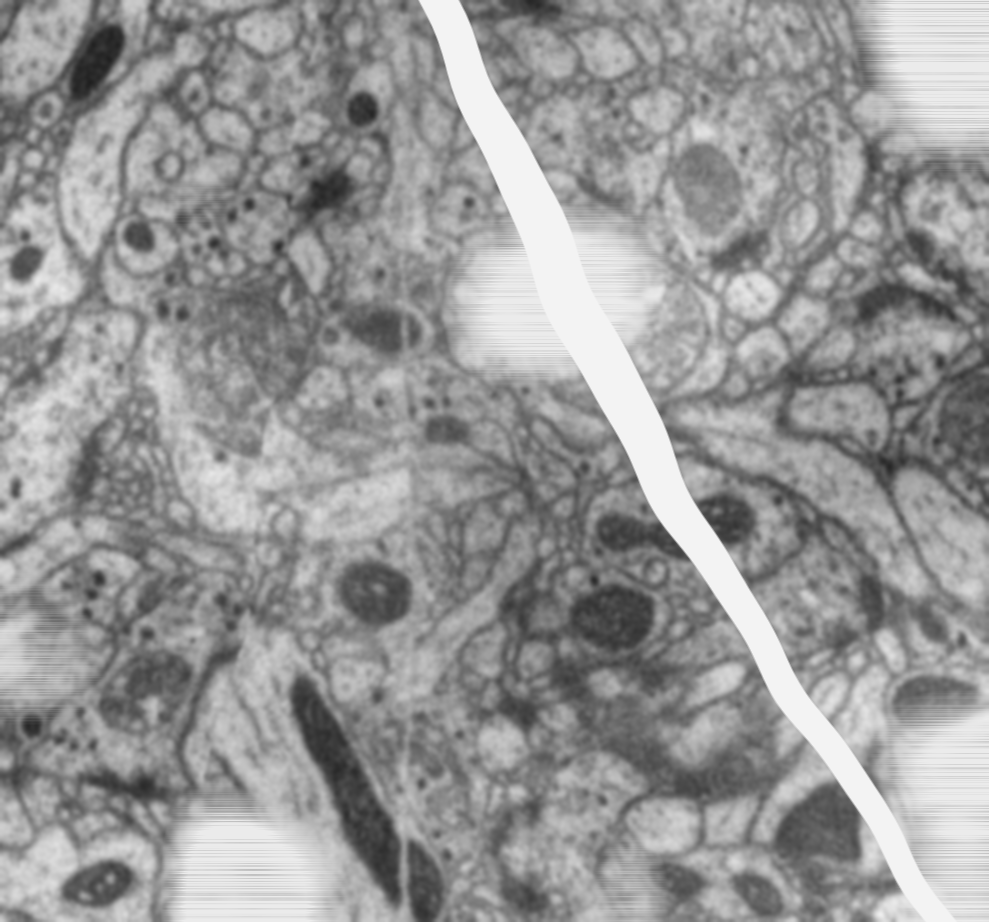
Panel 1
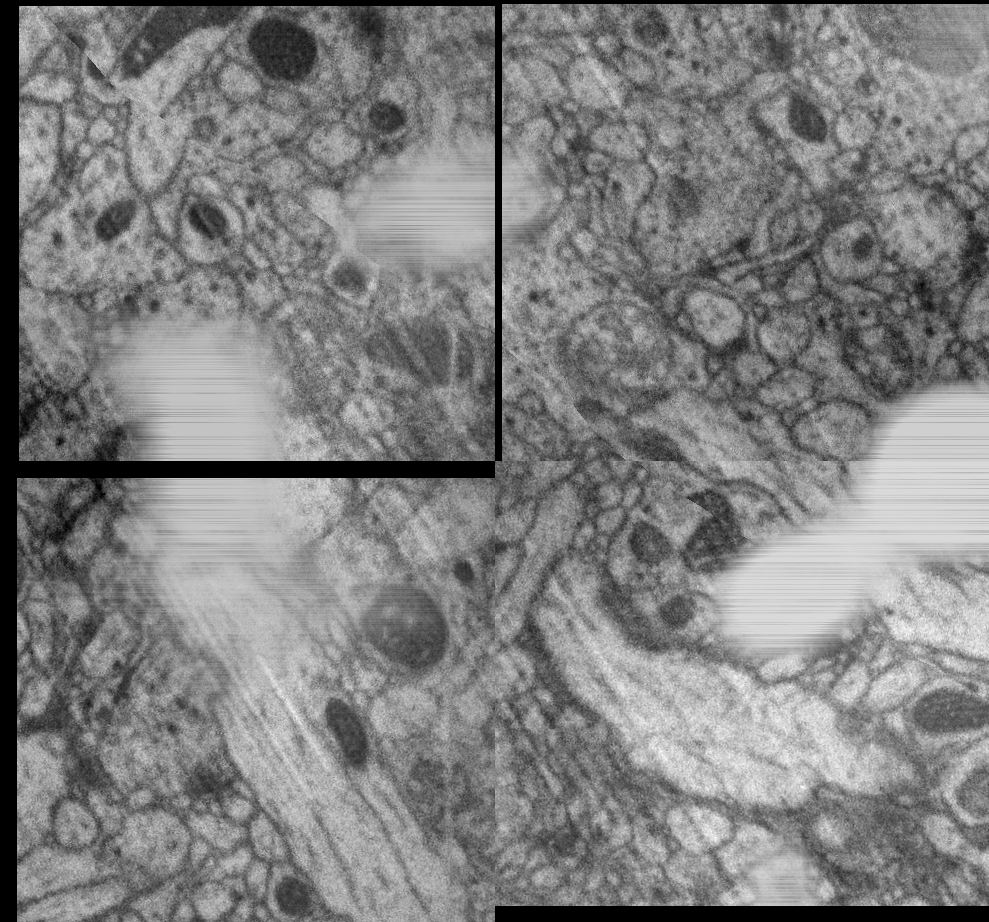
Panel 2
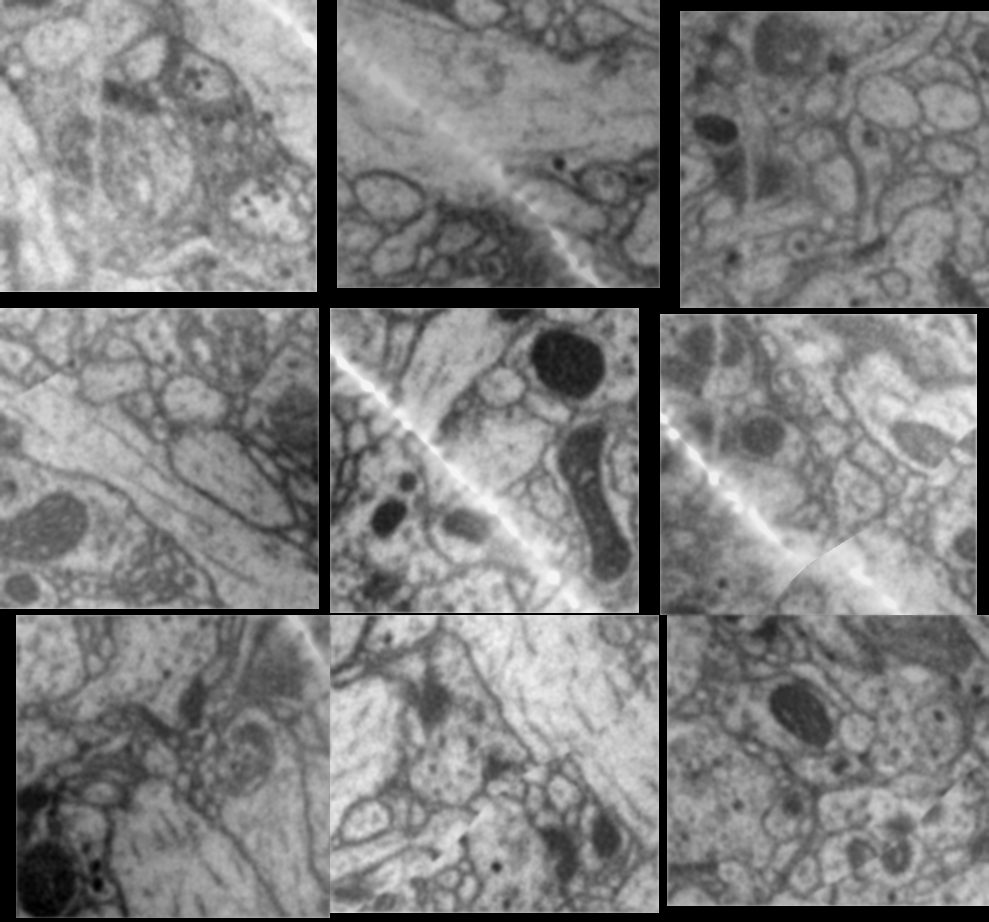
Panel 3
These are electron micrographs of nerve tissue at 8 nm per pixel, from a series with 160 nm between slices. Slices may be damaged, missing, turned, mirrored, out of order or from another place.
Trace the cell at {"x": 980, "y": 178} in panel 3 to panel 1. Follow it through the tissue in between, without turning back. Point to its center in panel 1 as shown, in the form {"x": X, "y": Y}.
{"x": 595, "y": 126}

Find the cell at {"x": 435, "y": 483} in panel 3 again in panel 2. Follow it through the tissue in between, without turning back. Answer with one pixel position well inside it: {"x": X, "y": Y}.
{"x": 165, "y": 209}

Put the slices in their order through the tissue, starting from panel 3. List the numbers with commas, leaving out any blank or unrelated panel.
3, 2, 1

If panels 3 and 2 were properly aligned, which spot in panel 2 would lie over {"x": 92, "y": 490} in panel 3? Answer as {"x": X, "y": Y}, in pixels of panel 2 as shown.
{"x": 743, "y": 486}

